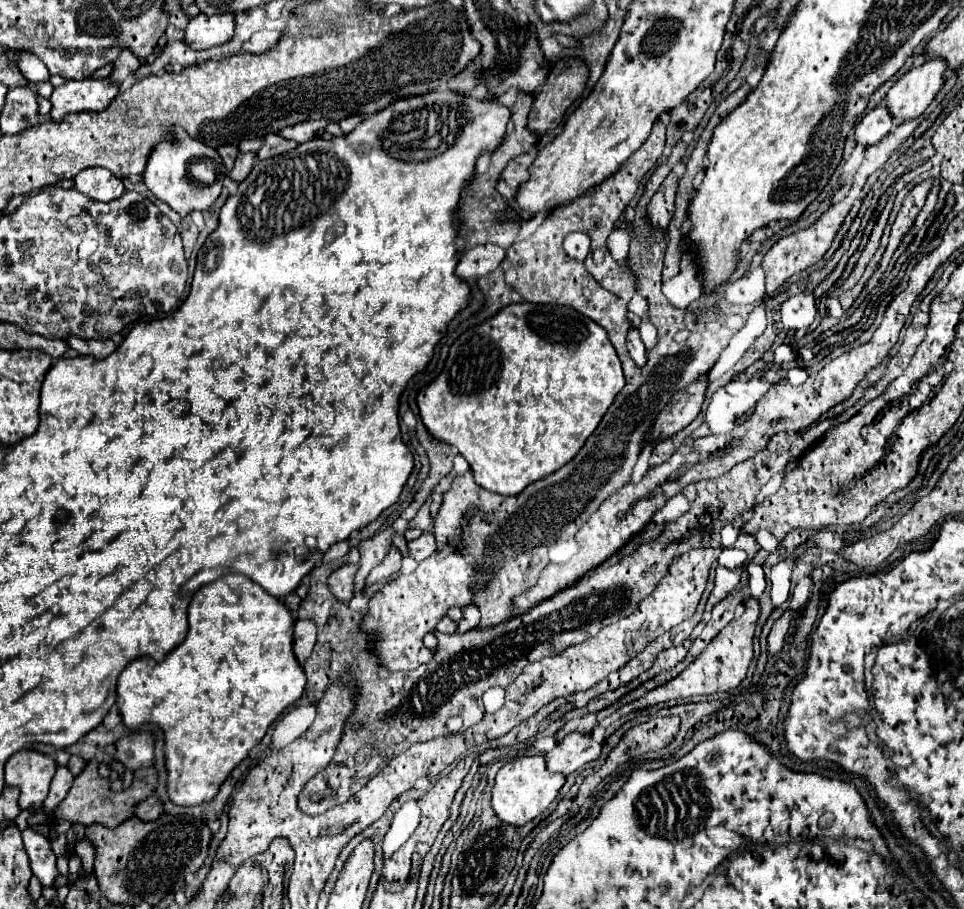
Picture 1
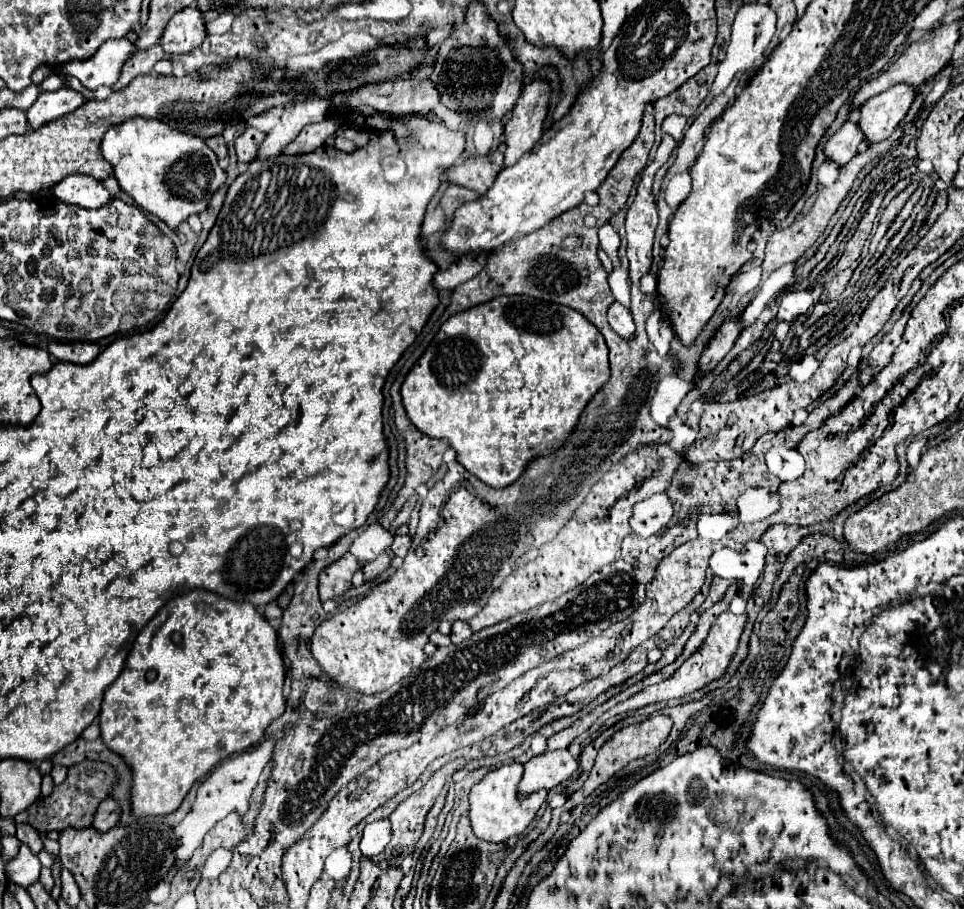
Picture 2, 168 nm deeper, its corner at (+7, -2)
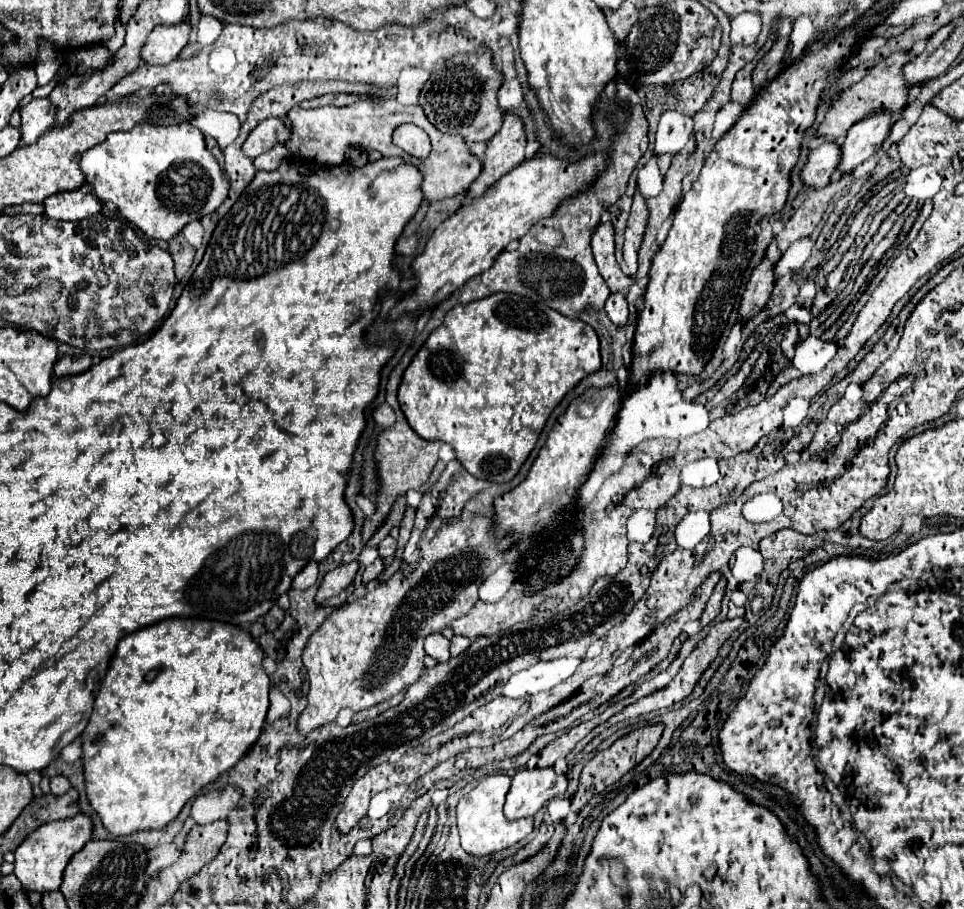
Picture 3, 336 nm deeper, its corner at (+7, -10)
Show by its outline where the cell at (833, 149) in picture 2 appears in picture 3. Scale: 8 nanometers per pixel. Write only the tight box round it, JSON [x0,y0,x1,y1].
[802,140,840,188]

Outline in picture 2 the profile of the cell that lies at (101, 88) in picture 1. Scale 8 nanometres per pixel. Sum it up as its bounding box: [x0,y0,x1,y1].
[26,88,86,130]

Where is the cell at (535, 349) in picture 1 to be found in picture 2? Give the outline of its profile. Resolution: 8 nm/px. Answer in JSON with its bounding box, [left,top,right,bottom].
[400,296,610,488]

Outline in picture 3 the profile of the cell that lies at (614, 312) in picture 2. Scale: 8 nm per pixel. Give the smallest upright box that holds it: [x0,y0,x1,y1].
[606,292,628,326]

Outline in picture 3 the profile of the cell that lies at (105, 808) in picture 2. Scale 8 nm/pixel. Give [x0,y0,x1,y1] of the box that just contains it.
[14,814,94,892]

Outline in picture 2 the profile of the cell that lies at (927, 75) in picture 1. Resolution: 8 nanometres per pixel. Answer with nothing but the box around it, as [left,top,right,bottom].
[858,84,916,146]

